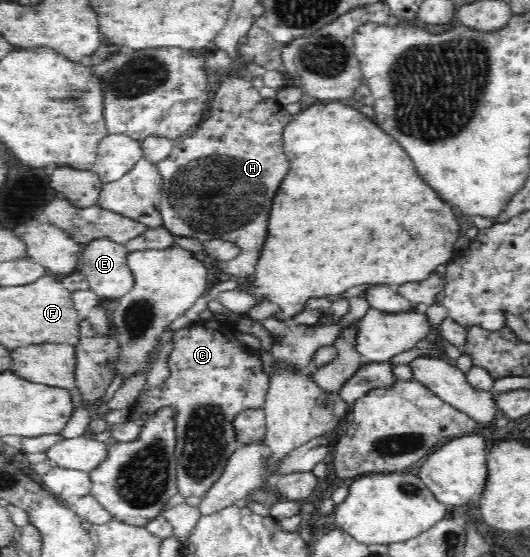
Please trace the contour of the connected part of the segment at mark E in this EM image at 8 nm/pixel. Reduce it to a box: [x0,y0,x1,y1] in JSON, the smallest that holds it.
[75,238,133,299]

